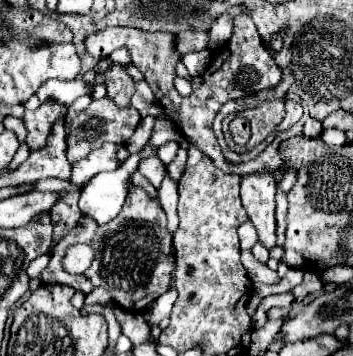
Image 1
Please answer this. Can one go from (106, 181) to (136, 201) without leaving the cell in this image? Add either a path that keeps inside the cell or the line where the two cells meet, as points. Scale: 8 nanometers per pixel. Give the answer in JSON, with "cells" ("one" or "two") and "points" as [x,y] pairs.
{"cells":"two","points":[[82,215],[90,216],[100,225],[108,224],[118,216],[128,195]]}

